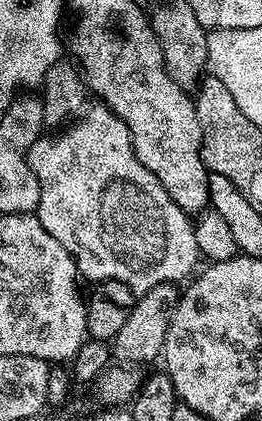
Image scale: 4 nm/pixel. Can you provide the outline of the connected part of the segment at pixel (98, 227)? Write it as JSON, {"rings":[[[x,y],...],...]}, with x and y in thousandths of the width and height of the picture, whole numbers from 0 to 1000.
{"rings":[[[340,252],[256,306],[145,328],[111,354],[103,382],[156,442],[156,473],[130,508],[160,544],[176,544],[176,553],[191,553],[191,563],[206,563],[206,572],[248,587],[290,618],[294,646],[317,660],[324,653],[351,663],[355,675],[412,663],[466,667],[466,677],[523,696],[622,672],[683,675],[687,663],[714,665],[752,641],[748,622],[771,615],[737,523],[664,487],[603,420],[527,382],[489,299],[412,252],[366,252]]]}

